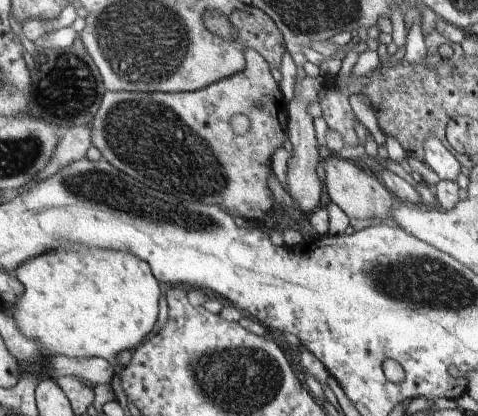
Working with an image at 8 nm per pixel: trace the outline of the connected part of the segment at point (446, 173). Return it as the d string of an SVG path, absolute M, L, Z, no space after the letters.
M429 135L424 141L421 160L438 174L440 180L456 182L457 176L461 173L462 165L452 155L451 149L448 149L439 138L433 135Z

